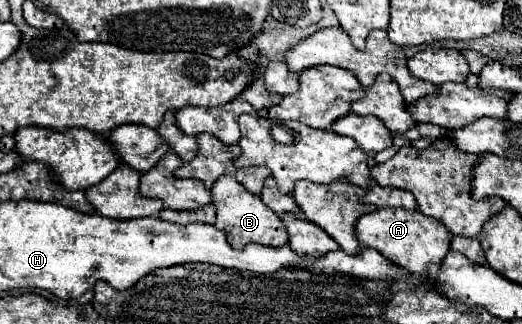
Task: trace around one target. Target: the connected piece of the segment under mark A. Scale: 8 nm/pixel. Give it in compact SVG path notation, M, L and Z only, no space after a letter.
M382 208L372 214L364 214L356 224L356 236L364 248L376 248L384 258L400 264L400 268L416 276L436 276L440 260L444 260L452 242L452 234L440 220L428 218L418 210L404 208Z

